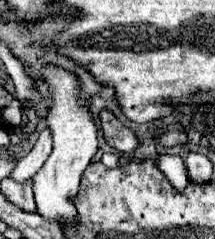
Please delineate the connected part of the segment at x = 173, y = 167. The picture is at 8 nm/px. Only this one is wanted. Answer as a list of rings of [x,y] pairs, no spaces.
[[[160,156],[156,160],[158,168],[164,172],[164,176],[170,180],[170,184],[174,186],[174,190],[184,192],[184,188],[188,186],[188,170],[184,166],[184,160],[180,156]]]

